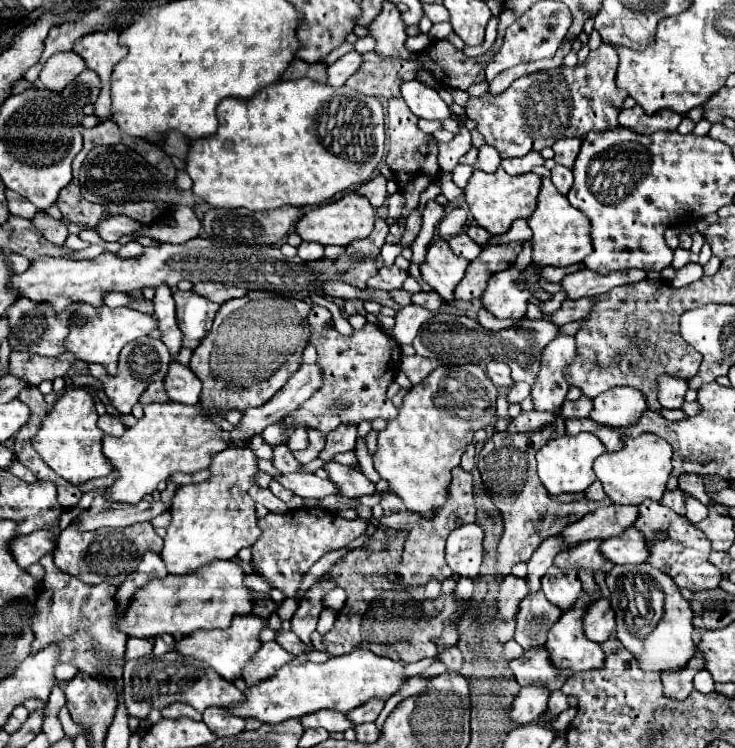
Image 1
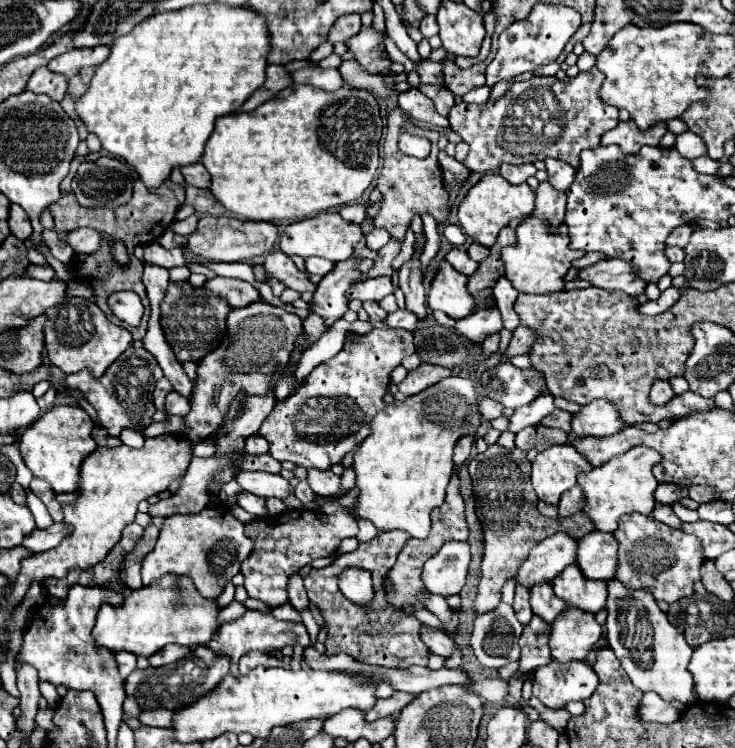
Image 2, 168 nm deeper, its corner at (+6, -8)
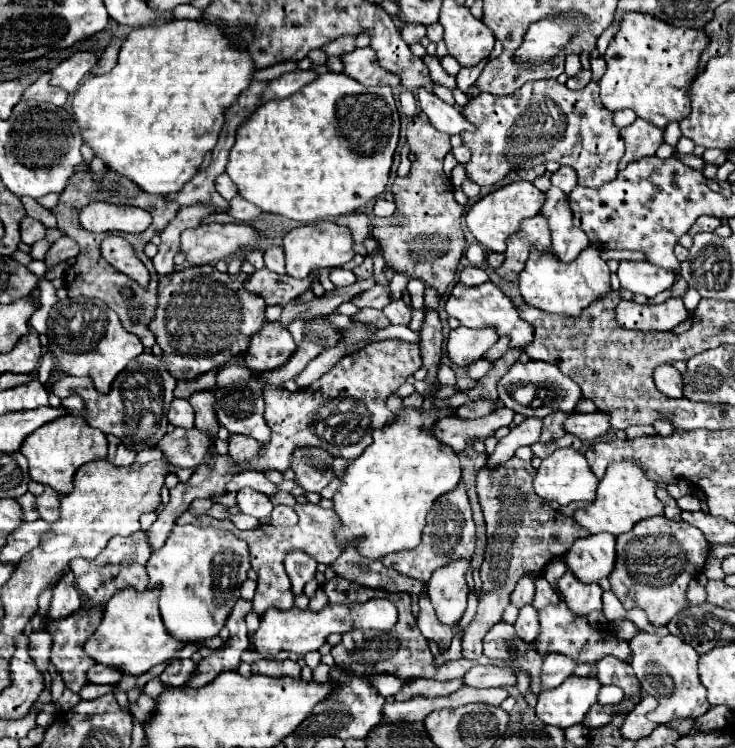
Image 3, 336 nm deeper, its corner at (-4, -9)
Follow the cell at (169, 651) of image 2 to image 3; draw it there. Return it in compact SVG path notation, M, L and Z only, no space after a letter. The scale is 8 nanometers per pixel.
M178 659L178 661L172 661L166 671L160 675L160 681L166 685L166 687L182 687L186 685L198 671L196 671L198 663L192 661L192 659Z

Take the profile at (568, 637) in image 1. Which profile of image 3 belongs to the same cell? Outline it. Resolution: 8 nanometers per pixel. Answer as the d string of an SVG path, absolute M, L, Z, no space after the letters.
M568 677L560 687L538 695L536 715L542 723L568 729L582 723L584 713L596 703L600 683L588 677Z

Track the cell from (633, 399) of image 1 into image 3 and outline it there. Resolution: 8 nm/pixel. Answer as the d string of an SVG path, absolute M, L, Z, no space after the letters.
M596 411L596 413L572 413L564 421L562 427L566 433L572 433L582 441L594 441L594 439L606 435L610 429L608 417L604 417L604 413L600 413L600 411Z

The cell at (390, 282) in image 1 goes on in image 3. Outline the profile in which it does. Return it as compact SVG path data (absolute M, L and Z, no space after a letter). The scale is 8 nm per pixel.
M374 285L368 291L358 293L352 303L362 309L362 307L372 307L372 309L384 309L390 303L390 289L382 287L382 285Z

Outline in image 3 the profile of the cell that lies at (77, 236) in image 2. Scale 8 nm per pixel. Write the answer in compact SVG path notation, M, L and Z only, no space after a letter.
M60 237L56 243L52 243L48 255L44 257L44 263L48 265L48 269L52 269L54 265L58 265L70 257L76 257L76 253L78 253L78 245L72 239Z

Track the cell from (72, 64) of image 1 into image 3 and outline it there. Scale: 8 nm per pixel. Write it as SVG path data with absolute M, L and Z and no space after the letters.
M42 73L22 95L26 101L38 101L38 103L52 103L56 107L64 107L68 101L68 93L64 89L56 89L50 83L50 73Z

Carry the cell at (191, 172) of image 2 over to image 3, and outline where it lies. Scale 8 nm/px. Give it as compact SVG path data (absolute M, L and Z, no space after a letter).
M222 173L222 175L216 179L216 191L218 191L222 197L226 197L226 201L230 201L230 199L234 199L234 197L238 195L238 187L232 183L232 179L230 179L226 173Z

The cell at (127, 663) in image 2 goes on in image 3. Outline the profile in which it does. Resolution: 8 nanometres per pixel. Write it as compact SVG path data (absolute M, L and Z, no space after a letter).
M92 665L88 671L86 671L86 677L90 683L106 683L106 685L114 685L122 679L120 673L116 673L114 669L108 669L108 667L102 667L102 665Z

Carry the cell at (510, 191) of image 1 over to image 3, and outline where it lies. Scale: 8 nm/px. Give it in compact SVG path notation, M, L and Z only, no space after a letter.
M516 181L516 183L510 183L490 195L482 197L480 201L476 201L466 215L466 225L468 225L470 233L476 237L476 241L480 245L484 245L488 251L504 253L506 239L520 231L520 221L540 213L542 205L544 205L542 191L538 191L530 181Z

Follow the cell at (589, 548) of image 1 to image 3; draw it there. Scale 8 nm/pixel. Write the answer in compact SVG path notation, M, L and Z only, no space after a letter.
M566 571L558 579L556 589L562 595L564 603L568 605L568 609L578 617L602 609L602 589L596 583L590 583L590 585L580 583L572 575L572 571Z

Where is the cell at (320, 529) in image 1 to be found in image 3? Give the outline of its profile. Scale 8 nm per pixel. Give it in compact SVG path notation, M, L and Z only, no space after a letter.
M298 503L294 507L294 511L298 513L298 525L294 525L294 527L262 525L262 527L252 529L252 531L240 531L228 519L220 521L220 519L214 519L208 515L192 515L190 511L182 513L178 517L176 525L184 525L184 523L214 525L214 527L226 529L230 533L236 531L236 537L248 543L252 569L258 573L258 589L256 589L256 597L252 599L252 605L260 617L272 607L276 607L276 609L292 609L294 607L294 595L292 595L290 579L288 579L288 575L284 571L284 563L282 563L288 549L302 549L304 553L308 553L310 557L314 557L318 563L324 563L324 565L330 565L340 555L340 549L336 549L336 541L332 541L332 529L336 529L336 513L332 513L332 509L322 509L320 505L314 505L314 503L306 503L306 505Z

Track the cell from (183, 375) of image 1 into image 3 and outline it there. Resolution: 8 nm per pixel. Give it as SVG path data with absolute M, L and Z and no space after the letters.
M174 399L168 411L168 421L174 427L192 429L194 427L194 409L186 399Z

